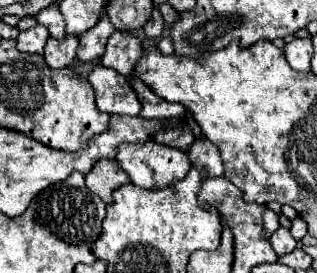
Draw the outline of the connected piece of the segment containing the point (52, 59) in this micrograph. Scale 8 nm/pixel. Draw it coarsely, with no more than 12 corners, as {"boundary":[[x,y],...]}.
{"boundary":[[50,37],[44,59],[52,69],[74,61],[80,39]]}

